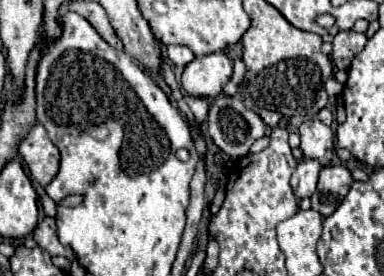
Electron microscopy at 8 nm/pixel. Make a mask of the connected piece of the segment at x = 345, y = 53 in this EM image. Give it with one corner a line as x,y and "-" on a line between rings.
343,30
333,38
333,52
331,52
331,60
339,70
347,70
353,56
359,54
363,50
363,46
367,44
367,36
359,34
355,30

